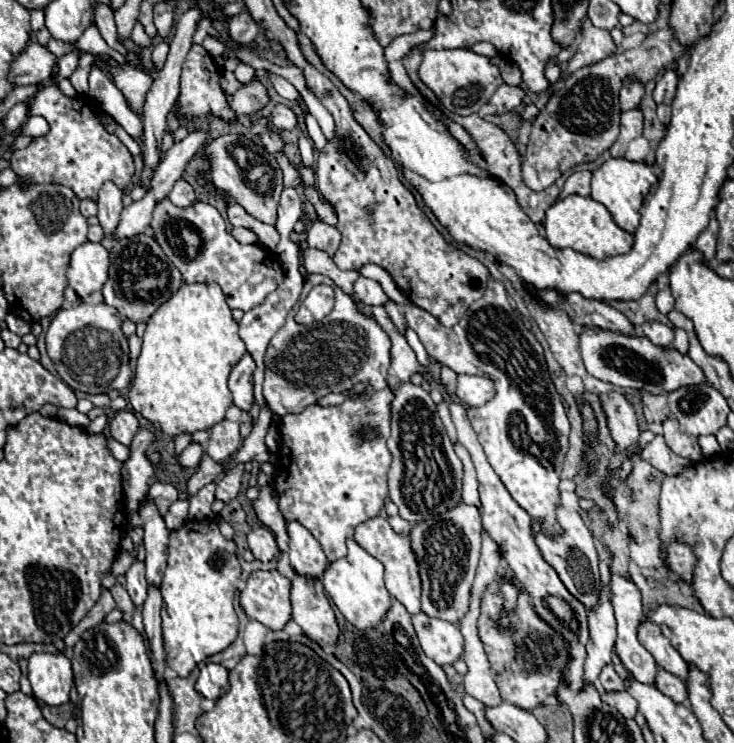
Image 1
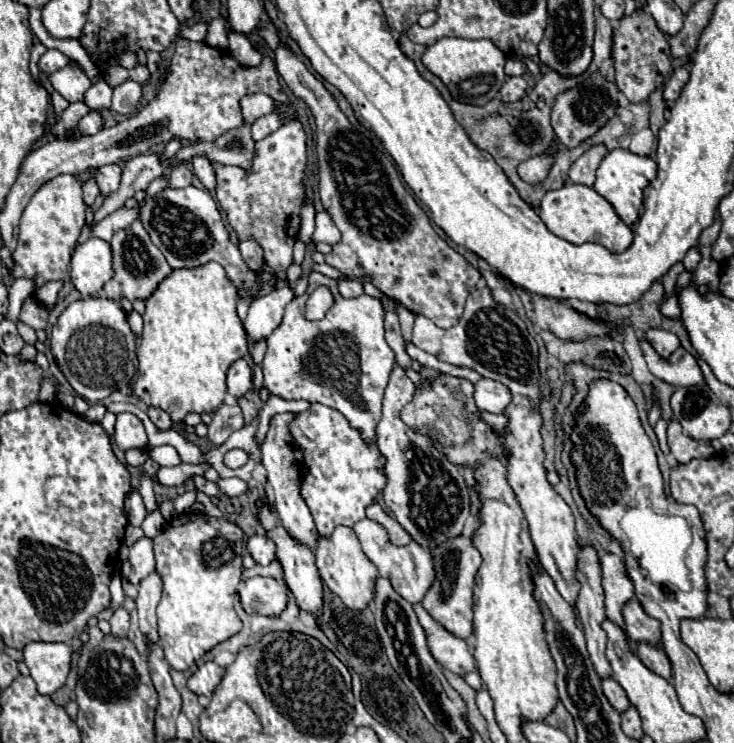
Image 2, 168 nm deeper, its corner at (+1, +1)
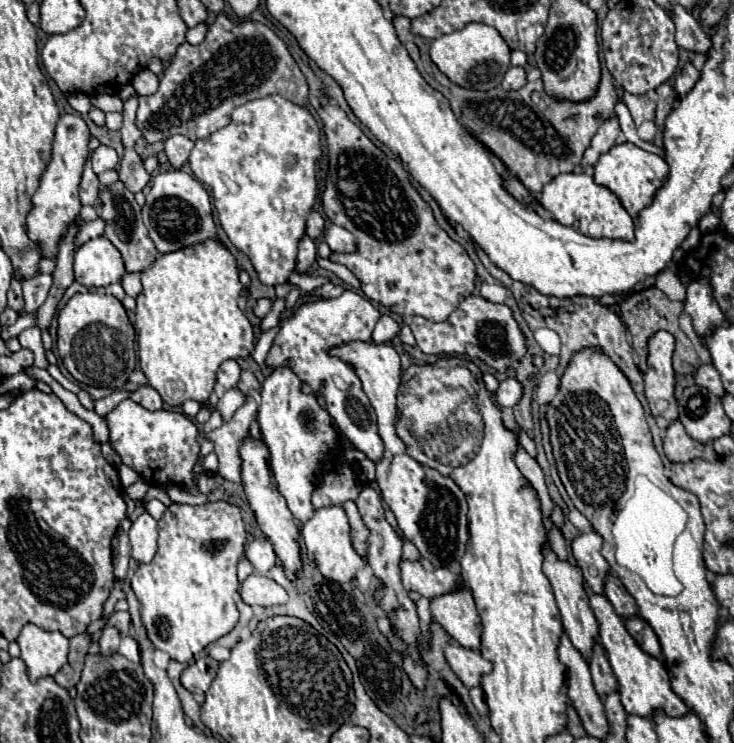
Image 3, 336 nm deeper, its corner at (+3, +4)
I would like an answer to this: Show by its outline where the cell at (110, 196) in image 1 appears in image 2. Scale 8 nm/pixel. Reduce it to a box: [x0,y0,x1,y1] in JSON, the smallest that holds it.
[96,165,120,197]

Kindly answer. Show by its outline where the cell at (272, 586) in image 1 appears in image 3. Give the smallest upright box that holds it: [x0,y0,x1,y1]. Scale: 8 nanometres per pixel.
[240,574,288,606]

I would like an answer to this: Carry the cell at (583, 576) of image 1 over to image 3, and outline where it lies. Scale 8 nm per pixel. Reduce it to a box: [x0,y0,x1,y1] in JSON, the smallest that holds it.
[590,642,618,700]

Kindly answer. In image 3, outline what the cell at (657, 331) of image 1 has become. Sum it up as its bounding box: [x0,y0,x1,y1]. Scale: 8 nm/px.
[644,330,678,420]

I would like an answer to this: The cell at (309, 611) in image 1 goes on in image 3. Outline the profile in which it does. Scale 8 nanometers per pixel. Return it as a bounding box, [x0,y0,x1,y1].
[238,436,300,578]

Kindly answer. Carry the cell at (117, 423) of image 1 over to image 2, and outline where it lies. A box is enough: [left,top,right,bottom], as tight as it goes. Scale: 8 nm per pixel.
[114,413,148,449]

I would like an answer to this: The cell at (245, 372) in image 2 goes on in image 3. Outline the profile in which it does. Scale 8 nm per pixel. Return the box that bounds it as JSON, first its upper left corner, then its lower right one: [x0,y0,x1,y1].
[218,360,240,390]

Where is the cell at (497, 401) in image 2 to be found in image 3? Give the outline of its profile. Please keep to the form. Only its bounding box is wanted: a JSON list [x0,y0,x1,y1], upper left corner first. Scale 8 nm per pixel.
[496,378,524,408]

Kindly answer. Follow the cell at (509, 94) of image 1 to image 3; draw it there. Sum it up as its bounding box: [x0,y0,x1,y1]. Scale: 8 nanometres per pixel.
[502,66,526,90]

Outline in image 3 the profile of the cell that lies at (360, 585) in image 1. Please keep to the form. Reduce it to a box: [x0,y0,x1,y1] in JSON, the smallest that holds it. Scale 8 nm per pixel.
[300,506,364,582]

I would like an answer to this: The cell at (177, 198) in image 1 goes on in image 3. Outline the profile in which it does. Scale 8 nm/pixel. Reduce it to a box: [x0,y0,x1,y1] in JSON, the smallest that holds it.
[164,134,194,168]

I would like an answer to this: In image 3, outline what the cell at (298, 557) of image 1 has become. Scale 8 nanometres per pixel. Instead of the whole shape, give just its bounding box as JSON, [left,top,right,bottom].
[258,366,340,524]

